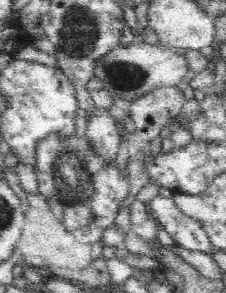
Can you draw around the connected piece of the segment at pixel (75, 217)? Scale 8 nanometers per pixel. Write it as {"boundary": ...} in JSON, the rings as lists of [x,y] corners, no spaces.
{"boundary":[[[49,136],[37,146],[37,181],[39,194],[49,197],[47,204],[69,232],[81,244],[99,242],[103,232],[113,226],[120,203],[128,195],[128,180],[125,169],[119,171],[116,163],[106,164],[92,152],[85,136],[71,136],[61,140]]]}

